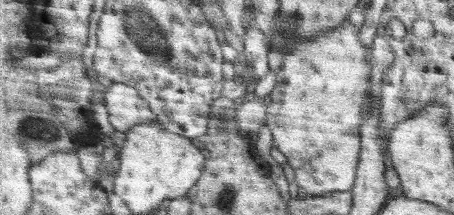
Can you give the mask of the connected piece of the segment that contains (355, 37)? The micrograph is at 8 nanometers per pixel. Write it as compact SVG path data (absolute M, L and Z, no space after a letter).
M345 22L339 30L319 34L315 42L291 44L287 50L283 76L278 74L277 90L271 94L273 104L268 105L267 124L273 130L273 146L287 156L302 194L321 197L355 189L362 156L363 111L373 74L371 54L361 40L361 28L353 22Z

